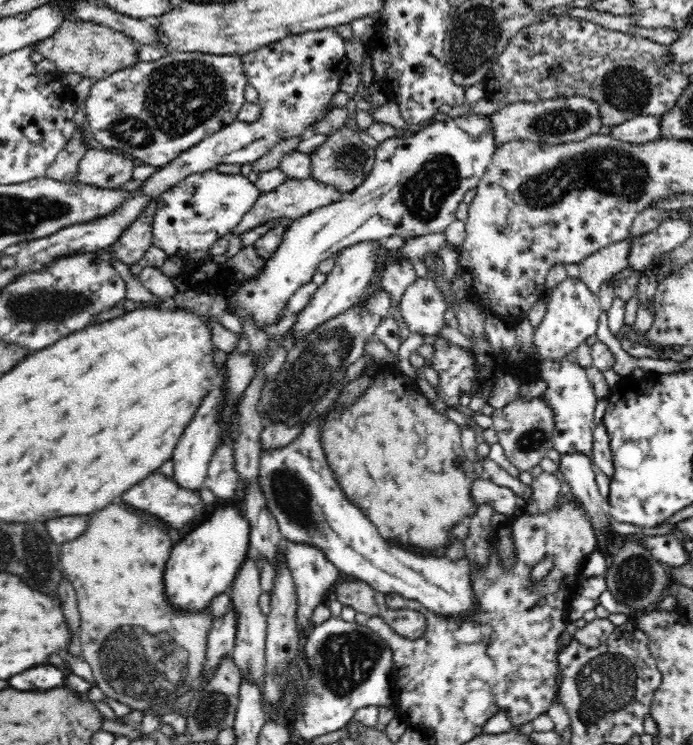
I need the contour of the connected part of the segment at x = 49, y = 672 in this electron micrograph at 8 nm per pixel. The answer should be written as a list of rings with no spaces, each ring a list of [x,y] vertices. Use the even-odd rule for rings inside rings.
[[[36,666],[12,676],[8,680],[8,686],[24,692],[24,690],[50,690],[62,686],[62,682],[64,682],[62,670],[56,670],[54,666]]]

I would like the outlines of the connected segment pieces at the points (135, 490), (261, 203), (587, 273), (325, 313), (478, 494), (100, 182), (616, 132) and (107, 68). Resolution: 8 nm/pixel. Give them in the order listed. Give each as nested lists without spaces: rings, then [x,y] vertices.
[[[154,472],[140,484],[132,486],[124,496],[124,504],[132,506],[132,508],[138,508],[142,512],[148,512],[153,514],[158,520],[162,520],[168,528],[176,528],[184,532],[186,529],[193,527],[193,525],[200,521],[208,512],[210,506],[207,506],[198,495],[199,491],[188,491],[182,489],[176,485],[172,478],[166,478],[159,472]]]
[[[287,179],[272,192],[262,193],[252,204],[252,208],[244,214],[243,220],[226,236],[240,236],[275,219],[298,219],[300,216],[308,215],[314,208],[320,208],[320,206],[332,204],[332,202],[338,202],[341,199],[343,199],[343,194],[334,186],[319,184],[312,179]]]
[[[626,238],[610,246],[601,248],[587,256],[581,265],[576,263],[561,262],[566,275],[572,278],[582,279],[590,288],[590,291],[599,296],[600,286],[607,283],[613,275],[629,267],[629,254],[632,248],[632,238]]]
[[[368,240],[343,248],[336,254],[334,266],[328,272],[324,284],[318,287],[312,300],[299,312],[298,321],[293,326],[296,340],[304,338],[308,332],[312,332],[316,326],[320,326],[330,318],[348,311],[350,306],[364,295],[364,290],[368,287],[372,274],[377,268],[377,258],[381,250],[380,240]]]
[[[486,476],[478,477],[471,486],[475,503],[491,504],[495,512],[501,512],[512,518],[524,513],[527,501],[509,487],[500,486]]]
[[[92,145],[80,162],[76,181],[99,188],[120,189],[133,180],[134,168],[129,156]]]
[[[641,116],[636,117],[618,126],[613,126],[610,137],[632,144],[646,144],[660,137],[660,117]]]
[[[75,18],[65,20],[58,31],[37,45],[43,58],[48,58],[57,70],[68,74],[77,72],[82,78],[99,81],[119,70],[134,66],[140,60],[140,49],[133,45],[133,41],[133,38],[112,27]]]

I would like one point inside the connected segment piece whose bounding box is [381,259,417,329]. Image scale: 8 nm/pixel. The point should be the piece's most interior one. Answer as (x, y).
(396, 277)

